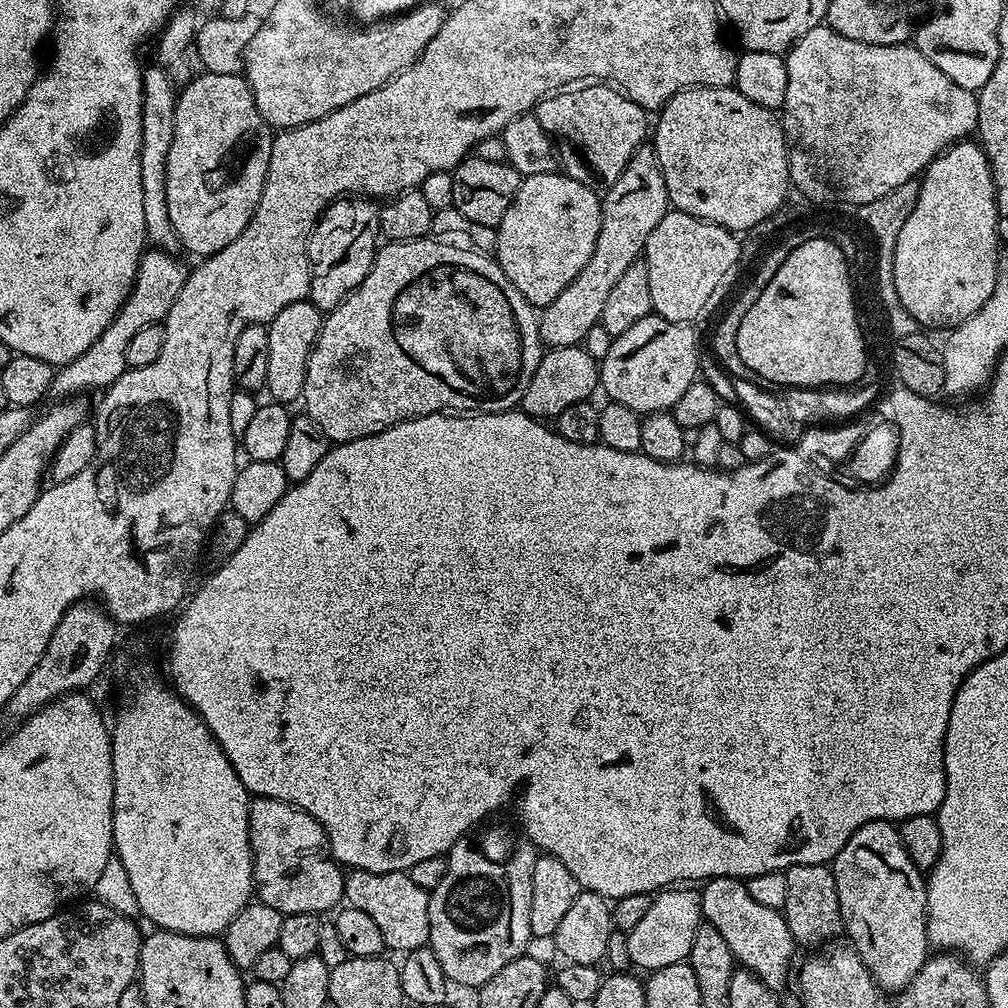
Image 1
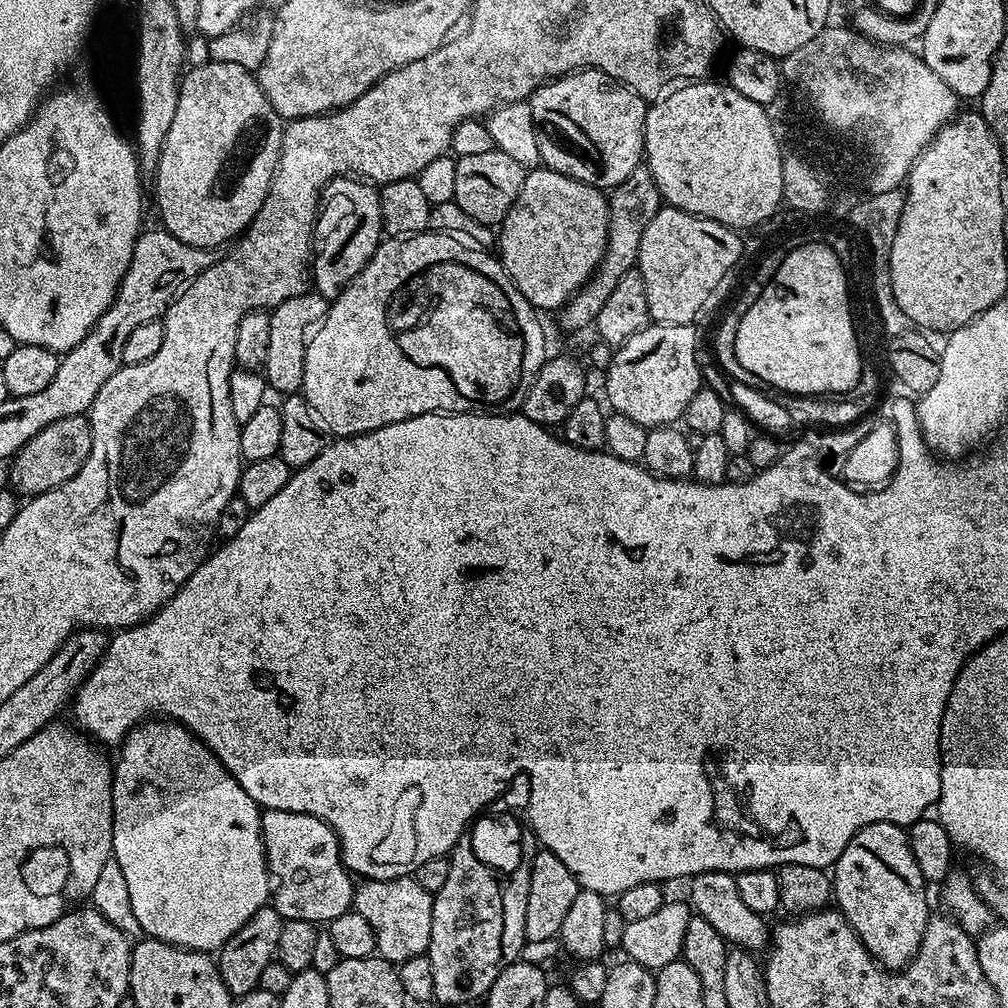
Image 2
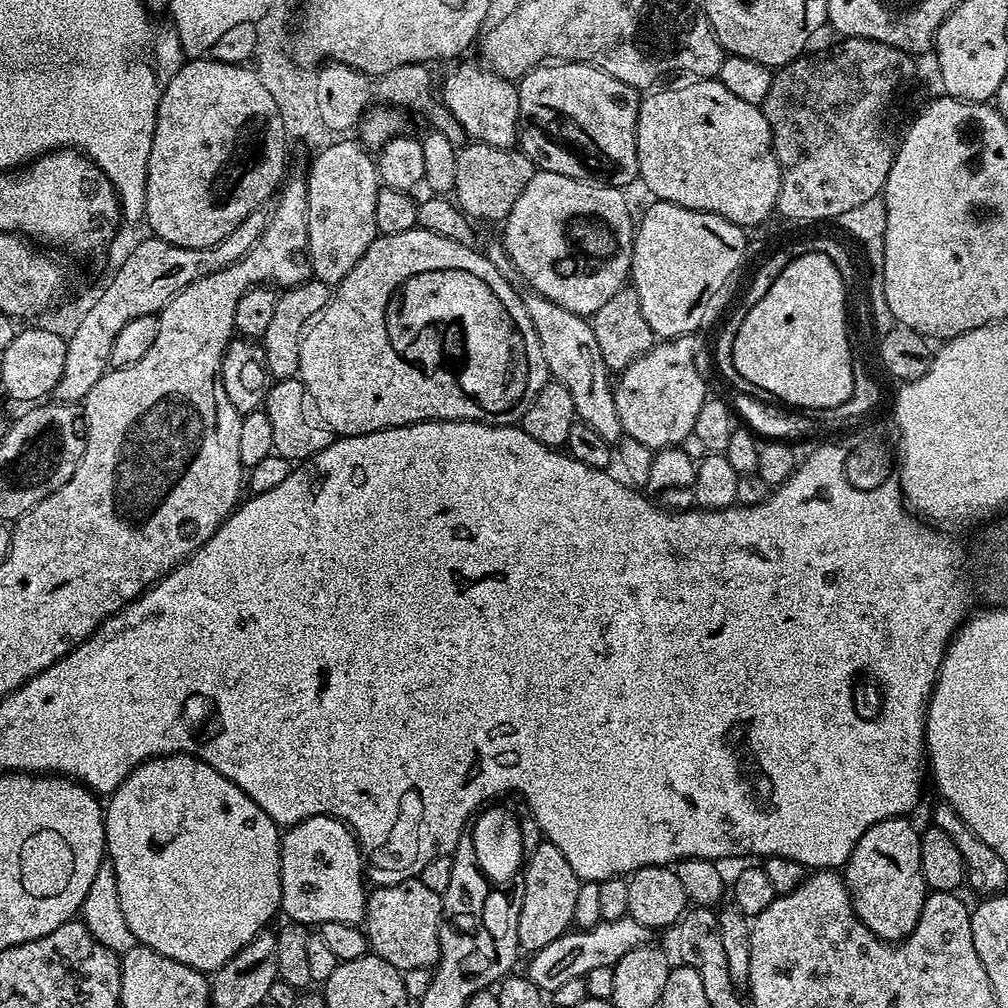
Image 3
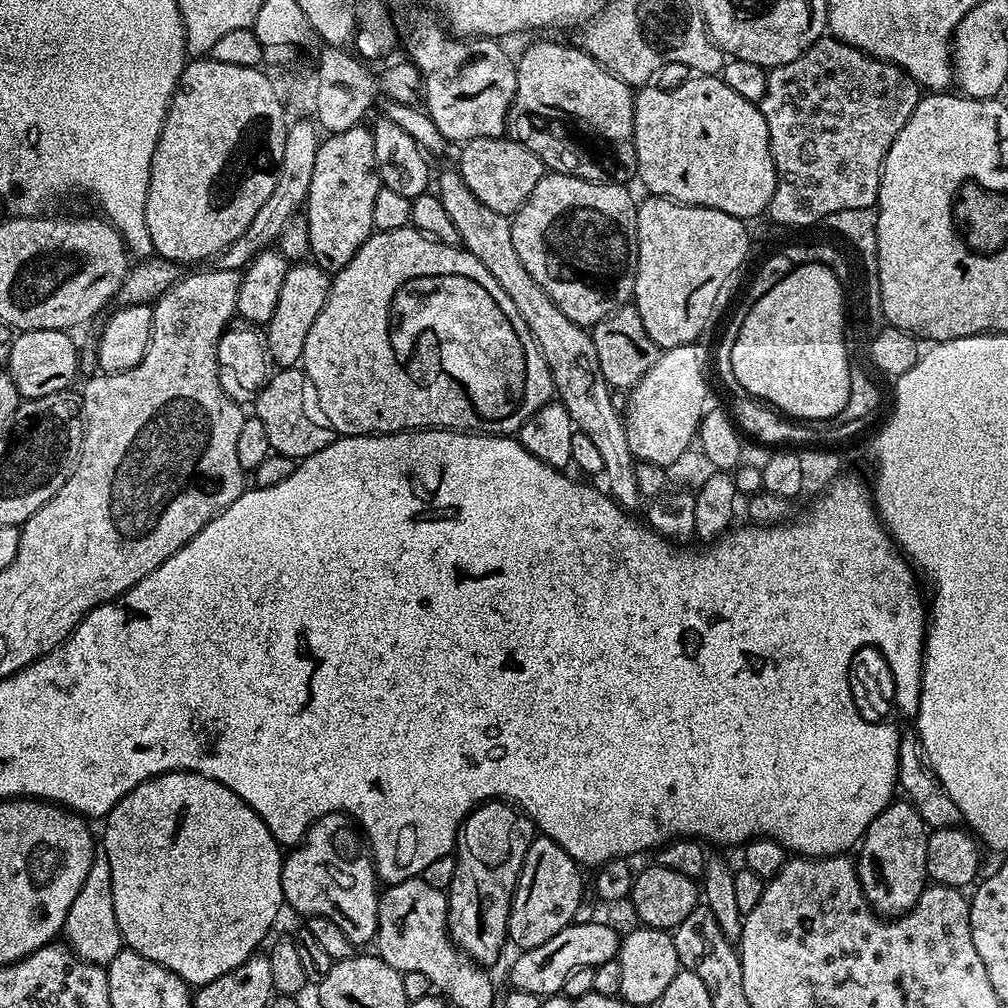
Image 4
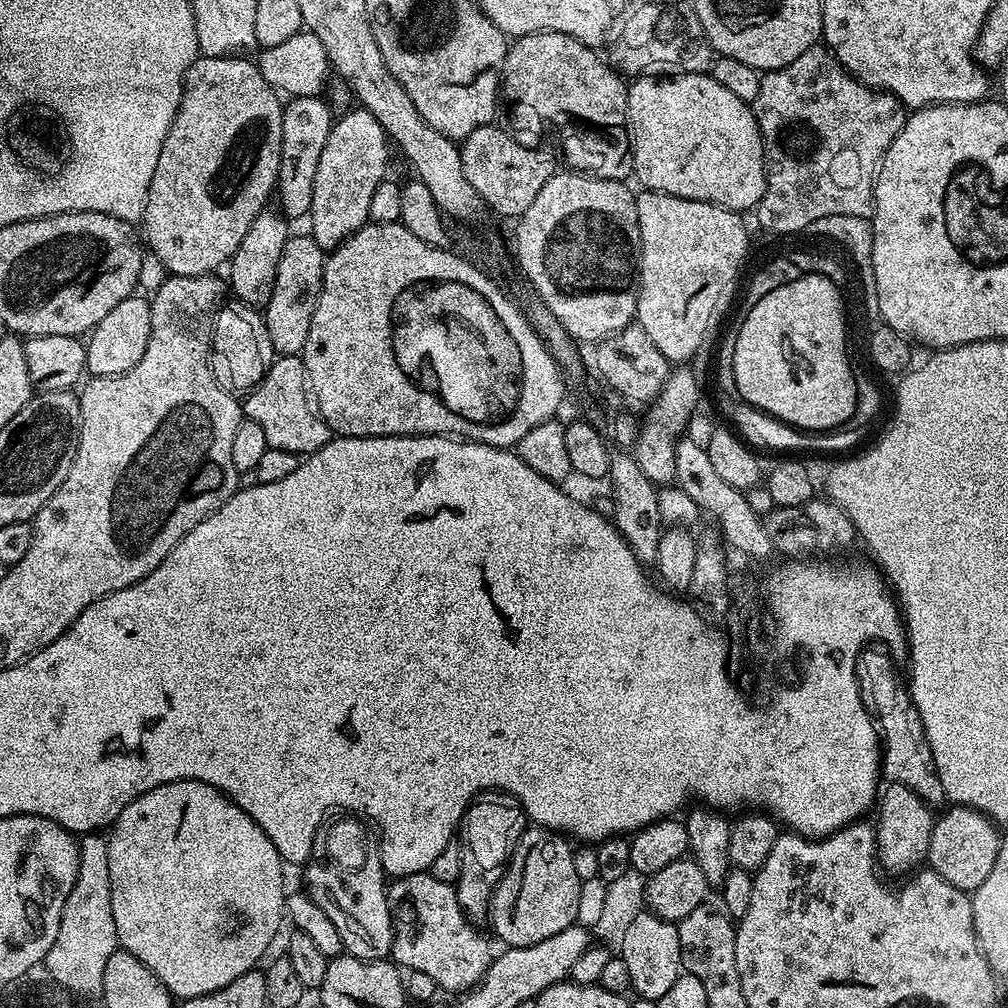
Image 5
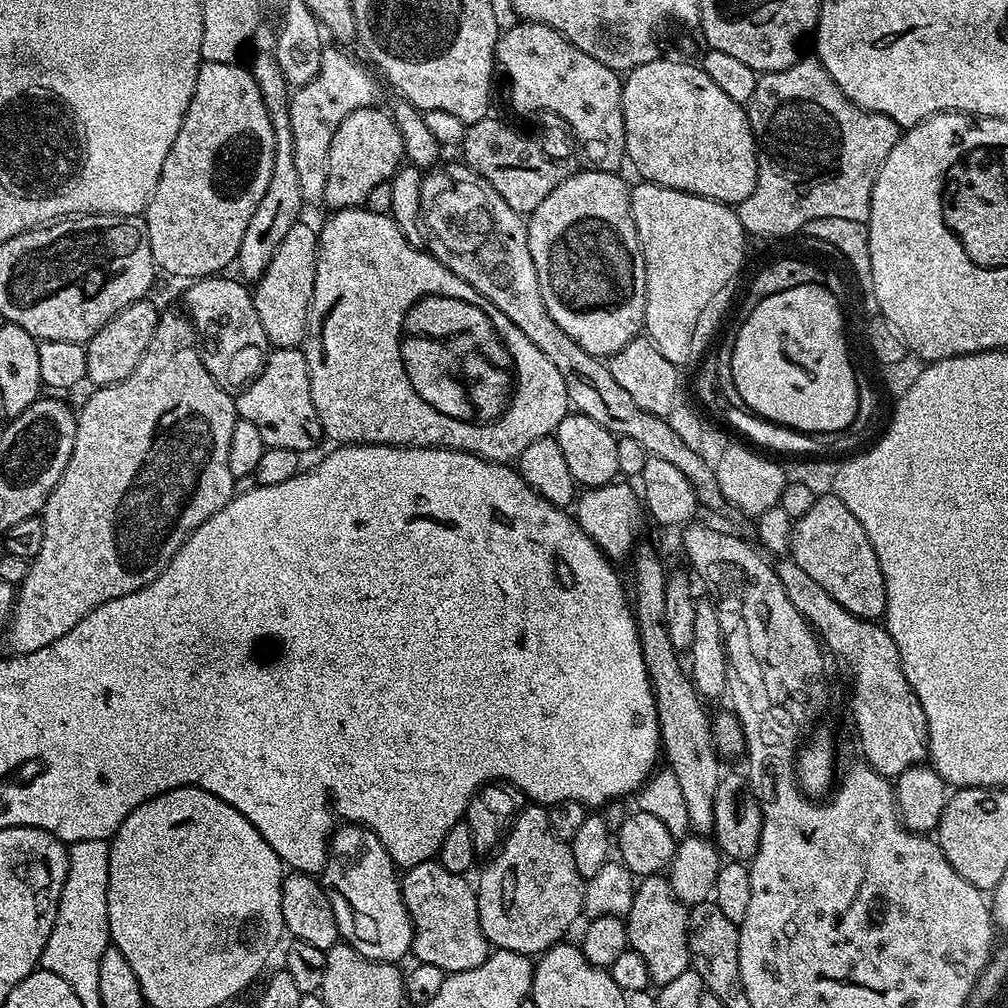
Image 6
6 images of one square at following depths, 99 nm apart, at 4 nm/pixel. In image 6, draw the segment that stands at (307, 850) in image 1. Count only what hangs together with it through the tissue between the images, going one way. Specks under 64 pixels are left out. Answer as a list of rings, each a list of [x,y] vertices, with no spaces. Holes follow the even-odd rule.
[[[356,822],[339,826],[326,848],[322,883],[343,943],[371,960],[400,962],[412,946],[412,919],[402,902],[397,865],[368,828]]]

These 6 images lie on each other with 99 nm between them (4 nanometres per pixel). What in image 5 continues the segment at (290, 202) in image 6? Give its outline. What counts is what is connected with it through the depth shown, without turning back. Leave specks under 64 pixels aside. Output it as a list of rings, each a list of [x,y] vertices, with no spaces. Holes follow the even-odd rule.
[[[275,207],[263,208],[258,218],[254,218],[252,228],[246,234],[246,238],[242,238],[227,269],[230,292],[241,300],[237,300],[241,305],[252,310],[263,310],[270,302],[270,294],[274,294],[274,278],[278,274],[278,262],[282,258],[282,250],[286,246],[289,235],[288,220],[284,213]]]

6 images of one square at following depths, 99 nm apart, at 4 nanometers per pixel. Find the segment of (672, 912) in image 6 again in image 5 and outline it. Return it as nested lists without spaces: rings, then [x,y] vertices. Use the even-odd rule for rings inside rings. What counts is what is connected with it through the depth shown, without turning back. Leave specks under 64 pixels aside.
[[[641,910],[623,936],[618,949],[622,962],[626,962],[626,970],[630,973],[631,991],[639,999],[658,1001],[680,975],[682,962],[682,946],[678,942],[678,927],[673,921],[658,918],[652,912]]]

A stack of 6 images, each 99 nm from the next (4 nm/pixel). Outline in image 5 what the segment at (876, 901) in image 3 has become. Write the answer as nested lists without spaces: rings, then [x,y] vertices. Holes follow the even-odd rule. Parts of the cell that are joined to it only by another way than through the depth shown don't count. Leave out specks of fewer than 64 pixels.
[[[889,783],[887,787],[879,793],[878,809],[880,808],[880,813],[877,814],[876,820],[874,819],[876,859],[879,867],[885,873],[888,871],[908,874],[925,863],[930,846],[934,812],[921,796],[914,794],[914,790],[893,783]]]

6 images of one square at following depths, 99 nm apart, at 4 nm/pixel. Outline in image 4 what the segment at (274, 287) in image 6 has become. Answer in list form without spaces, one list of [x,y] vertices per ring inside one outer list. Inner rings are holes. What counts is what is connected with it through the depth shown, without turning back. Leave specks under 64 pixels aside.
[[[296,262],[289,267],[282,282],[282,291],[278,293],[278,307],[274,309],[274,318],[266,326],[268,355],[273,365],[291,368],[304,359],[306,334],[314,326],[314,318],[322,314],[322,306],[328,297],[330,287],[329,273],[314,262]]]

